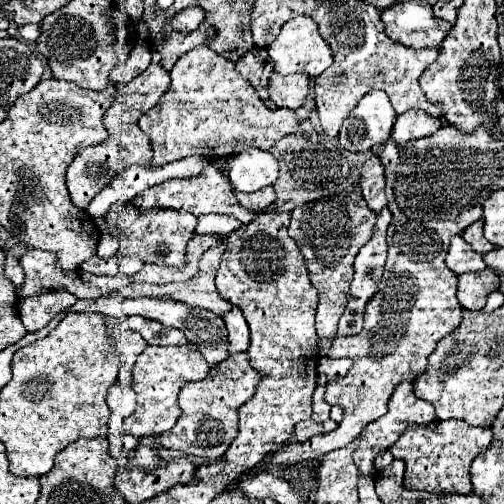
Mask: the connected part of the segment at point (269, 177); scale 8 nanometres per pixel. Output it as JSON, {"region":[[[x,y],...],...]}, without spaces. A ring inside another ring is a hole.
{"region":[[[245,149],[229,157],[229,181],[239,191],[257,191],[273,185],[279,175],[277,159],[263,149]]]}

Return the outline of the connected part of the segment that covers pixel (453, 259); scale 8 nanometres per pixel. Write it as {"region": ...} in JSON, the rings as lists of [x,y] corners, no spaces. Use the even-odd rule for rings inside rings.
{"region":[[[455,235],[451,239],[451,247],[449,247],[449,253],[447,253],[447,259],[445,259],[445,265],[455,273],[455,275],[461,275],[461,273],[467,273],[467,271],[481,271],[485,269],[487,265],[483,263],[483,257],[479,253],[475,253],[471,249],[471,245]]]}

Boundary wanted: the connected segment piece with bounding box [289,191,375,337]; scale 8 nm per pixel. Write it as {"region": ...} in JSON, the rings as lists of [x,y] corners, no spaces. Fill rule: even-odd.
{"region":[[[353,191],[309,201],[291,211],[289,235],[297,241],[299,249],[303,251],[311,283],[319,291],[315,323],[319,337],[333,337],[337,331],[337,321],[347,305],[347,291],[353,277],[353,259],[361,245],[365,245],[371,239],[373,225],[375,211],[369,211],[365,199]]]}

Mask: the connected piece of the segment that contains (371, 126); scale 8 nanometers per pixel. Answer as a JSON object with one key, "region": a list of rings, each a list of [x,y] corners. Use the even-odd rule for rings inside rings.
{"region":[[[369,91],[363,95],[339,129],[339,143],[349,151],[367,151],[385,143],[397,113],[393,111],[385,91]]]}

